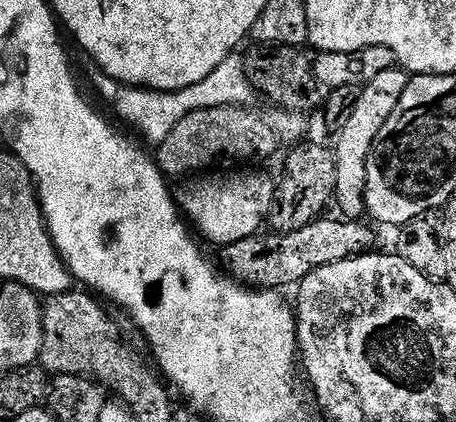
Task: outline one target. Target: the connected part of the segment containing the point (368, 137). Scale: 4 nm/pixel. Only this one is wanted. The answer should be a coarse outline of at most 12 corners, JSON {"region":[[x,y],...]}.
{"region":[[396,65],[360,87],[336,135],[336,205],[366,213],[367,156],[411,75]]}

